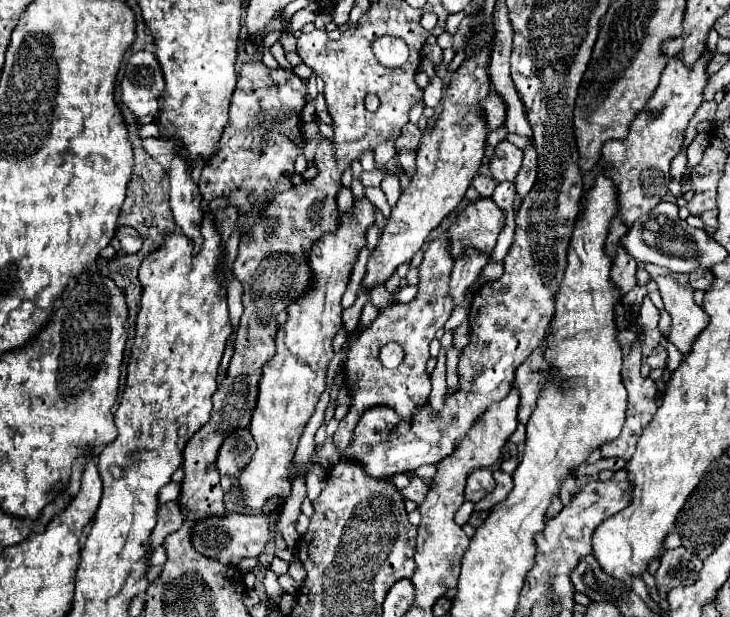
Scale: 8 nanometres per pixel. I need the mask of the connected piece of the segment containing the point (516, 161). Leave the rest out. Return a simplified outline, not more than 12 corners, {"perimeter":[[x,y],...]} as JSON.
{"perimeter":[[500,141],[488,161],[496,181],[514,181],[522,149]]}

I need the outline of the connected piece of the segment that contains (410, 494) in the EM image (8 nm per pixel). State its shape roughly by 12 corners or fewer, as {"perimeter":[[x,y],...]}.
{"perimeter":[[418,475],[402,495],[420,505],[428,495],[428,485]]}

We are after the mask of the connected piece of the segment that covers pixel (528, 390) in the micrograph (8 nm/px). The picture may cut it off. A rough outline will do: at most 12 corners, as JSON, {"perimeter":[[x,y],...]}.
{"perimeter":[[536,349],[516,369],[514,389],[520,393],[520,423],[536,409],[544,375],[544,349]]}

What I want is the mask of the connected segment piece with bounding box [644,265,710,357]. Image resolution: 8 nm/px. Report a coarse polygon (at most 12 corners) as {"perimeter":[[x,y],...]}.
{"perimeter":[[644,267],[672,317],[670,341],[686,357],[710,317],[688,275]]}

